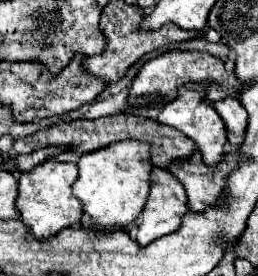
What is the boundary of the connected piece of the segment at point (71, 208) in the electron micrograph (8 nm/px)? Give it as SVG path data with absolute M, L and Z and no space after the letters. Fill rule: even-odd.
M47 159L31 171L19 175L19 195L17 195L17 211L19 219L29 227L31 235L39 241L49 239L65 227L79 223L83 217L81 201L71 193L71 183L77 179L75 163L61 163L55 159Z

